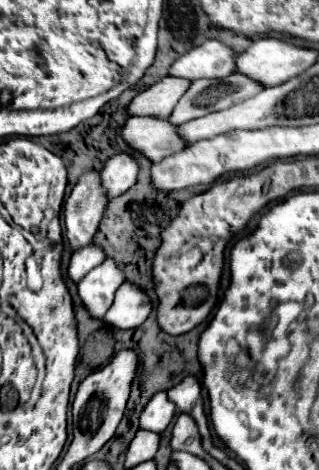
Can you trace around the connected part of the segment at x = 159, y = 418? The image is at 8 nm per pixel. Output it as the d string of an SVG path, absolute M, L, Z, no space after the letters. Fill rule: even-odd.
M160 391L144 407L140 415L140 429L162 433L170 425L174 413L176 413L176 405L168 399L166 391Z

